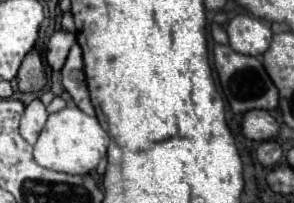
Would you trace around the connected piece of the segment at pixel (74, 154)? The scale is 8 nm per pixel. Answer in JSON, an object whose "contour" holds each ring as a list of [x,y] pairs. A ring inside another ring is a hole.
{"contour":[[[68,106],[48,116],[38,136],[38,142],[34,144],[34,160],[48,170],[56,170],[64,174],[88,174],[96,170],[98,162],[106,156],[108,144],[110,144],[110,138],[100,128],[96,118],[84,114],[76,106]]]}

